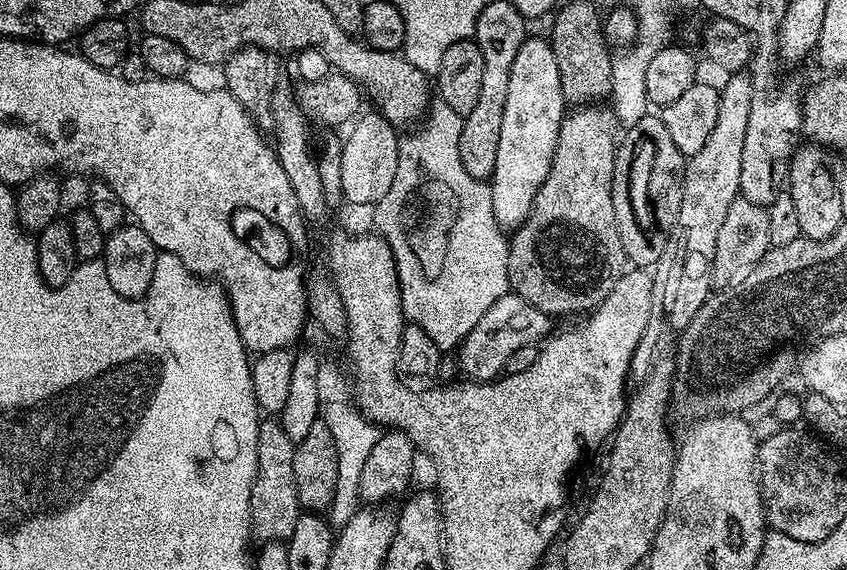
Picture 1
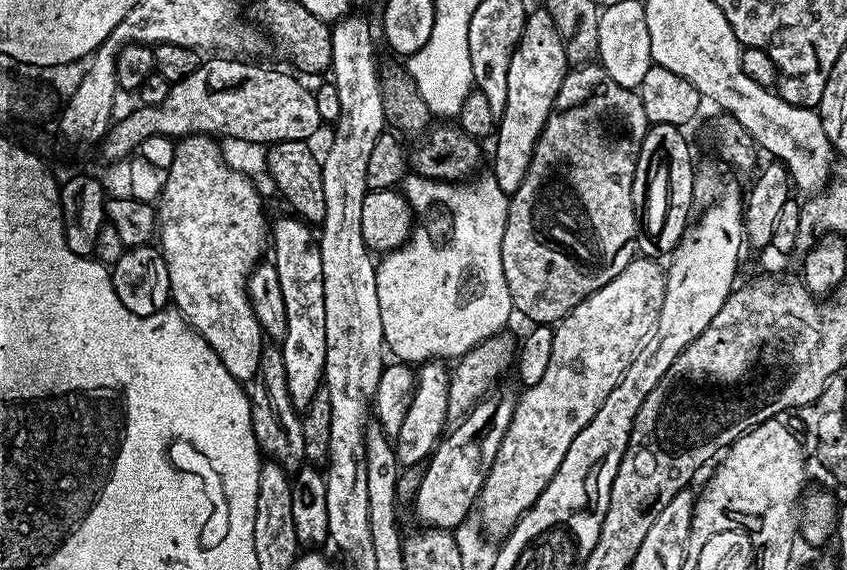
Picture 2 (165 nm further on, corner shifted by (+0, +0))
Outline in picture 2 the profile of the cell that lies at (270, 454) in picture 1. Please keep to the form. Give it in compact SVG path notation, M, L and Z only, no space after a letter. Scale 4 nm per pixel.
M266 348L259 358L259 368L250 384L249 400L251 402L251 426L252 432L255 434L257 447L267 456L273 463L280 464L285 471L294 472L298 468L303 467L305 463L305 442L302 435L302 416L296 409L291 396L287 390L287 374L285 363L282 361L282 354L278 348Z

